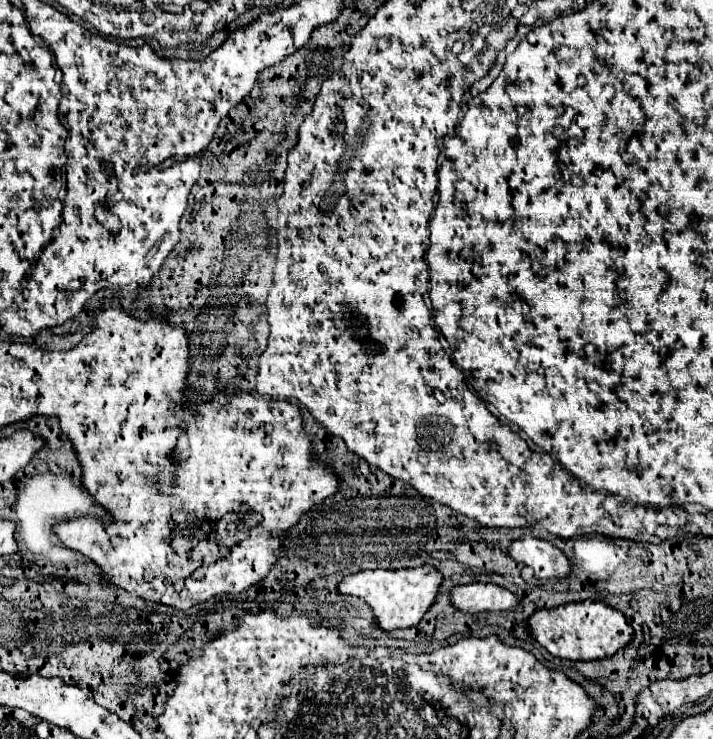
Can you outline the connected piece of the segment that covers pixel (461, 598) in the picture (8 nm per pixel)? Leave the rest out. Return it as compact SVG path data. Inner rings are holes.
M494 583L456 585L452 589L452 603L464 613L482 611L512 611L520 605L518 597Z

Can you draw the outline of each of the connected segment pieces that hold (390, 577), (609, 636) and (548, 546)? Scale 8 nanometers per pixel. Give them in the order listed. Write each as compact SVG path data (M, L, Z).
M422 565L414 569L376 569L376 571L360 571L356 575L344 577L340 583L340 593L362 597L372 609L378 625L386 631L396 627L412 627L418 625L424 613L434 605L442 587L442 573L432 565Z
M594 601L568 603L554 609L536 611L528 619L528 627L534 639L542 647L546 647L550 655L570 661L596 661L612 657L616 651L626 647L634 637L634 629L628 625L622 611L606 603L594 603Z
M532 535L516 539L510 545L510 557L532 567L538 579L564 579L570 573L570 561L564 557L564 553L556 545Z

